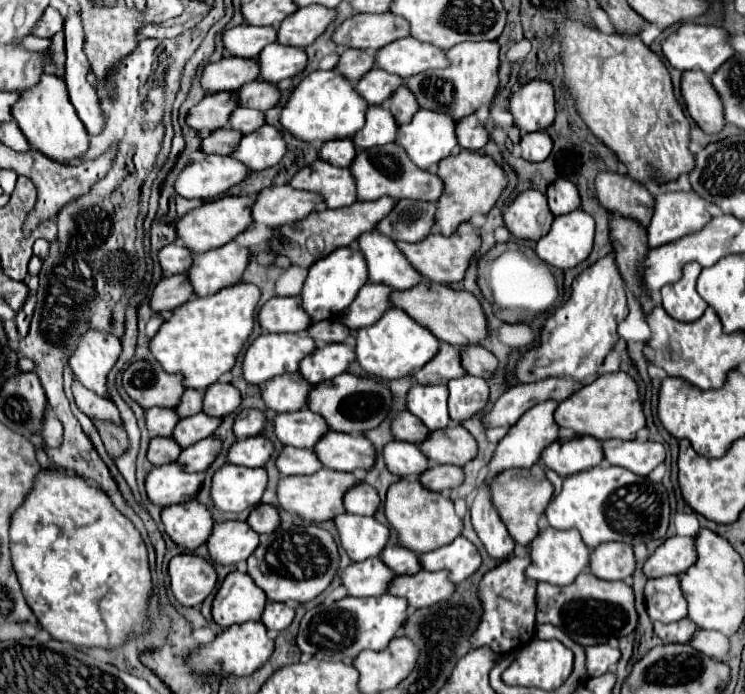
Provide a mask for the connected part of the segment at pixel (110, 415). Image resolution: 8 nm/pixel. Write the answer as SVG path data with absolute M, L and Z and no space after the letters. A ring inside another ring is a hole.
M79 381L73 383L73 395L75 395L77 407L89 419L99 419L99 421L109 421L109 423L121 425L121 417L119 417L119 411L117 411L117 407L115 407L113 401L107 401L107 399L95 395L93 391L81 387Z

